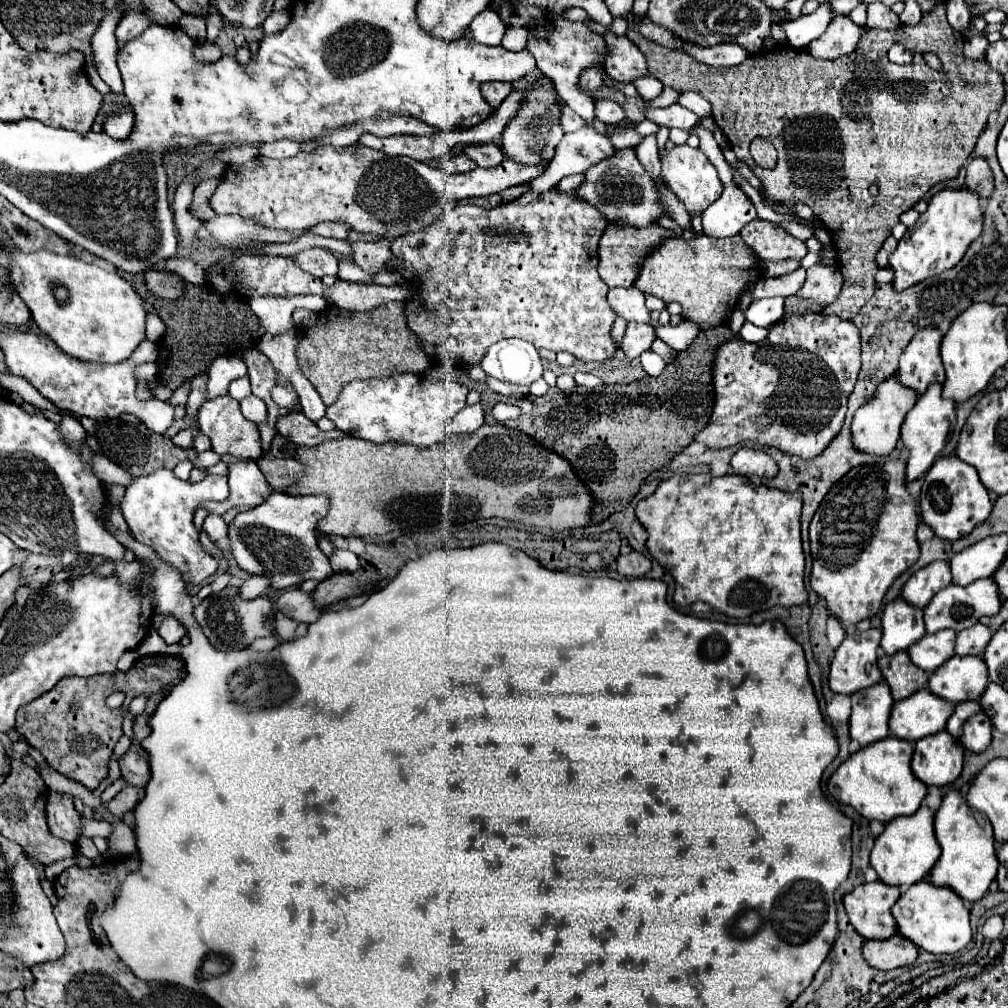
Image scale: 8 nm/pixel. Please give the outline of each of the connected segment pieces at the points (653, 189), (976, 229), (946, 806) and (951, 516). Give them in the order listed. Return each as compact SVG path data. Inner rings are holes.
M633 148L617 150L607 164L595 164L585 172L585 182L575 190L581 200L597 206L611 224L633 224L633 226L649 226L659 222L659 216L667 216L667 208L661 204L657 194L657 184L643 170L641 162L635 156ZM607 168L607 170L605 170Z
M941 190L931 200L927 210L919 216L915 226L907 228L899 240L895 252L891 252L889 268L893 270L893 288L907 290L931 276L957 266L969 244L979 238L983 228L983 212L979 208L979 196L971 190Z
M949 790L943 796L939 810L935 812L935 836L941 846L941 856L929 872L933 886L951 888L957 896L967 902L977 902L989 890L989 884L995 880L999 862L995 856L995 840L991 822L987 816L981 816L967 806L965 798L957 790Z
M957 456L939 458L931 470L925 474L921 490L921 520L933 530L941 540L959 540L967 536L977 524L985 522L991 514L991 498L987 488L979 482L977 470L971 464L965 464Z

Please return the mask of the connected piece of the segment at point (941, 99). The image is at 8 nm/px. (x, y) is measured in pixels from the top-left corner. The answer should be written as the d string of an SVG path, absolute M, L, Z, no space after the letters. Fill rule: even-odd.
M945 2L923 14L917 26L899 26L895 30L869 28L857 48L837 60L817 60L807 54L807 50L777 46L769 52L761 50L759 54L749 56L739 66L711 68L691 58L685 50L669 50L643 38L635 28L629 28L625 36L643 52L651 76L677 92L691 90L711 102L713 120L727 136L737 158L761 180L761 196L769 208L775 208L777 204L795 206L803 202L813 210L815 218L825 224L833 236L845 284L839 298L831 306L823 308L823 314L835 314L843 320L851 320L873 296L875 272L879 270L875 254L883 246L885 238L891 236L891 228L899 224L899 216L911 210L929 192L929 188L939 182L953 180L959 174L963 164L969 160L987 118L997 110L1005 96L1003 76L997 70L991 70L981 60L965 58L965 38L949 26ZM895 42L913 52L911 64L899 66L889 62L887 50ZM925 52L939 56L943 66L941 72L925 64ZM753 138L765 138L777 148L779 160L773 170L759 168L751 158L749 146ZM871 184L879 186L877 196L869 194Z

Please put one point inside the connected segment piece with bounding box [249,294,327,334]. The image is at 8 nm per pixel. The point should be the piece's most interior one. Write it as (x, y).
(275, 311)

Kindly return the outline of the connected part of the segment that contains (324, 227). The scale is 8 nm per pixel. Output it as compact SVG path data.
M323 222L319 226L313 226L309 232L317 234L317 236L327 236L327 238L347 238L349 230L347 226L343 226L341 222Z

